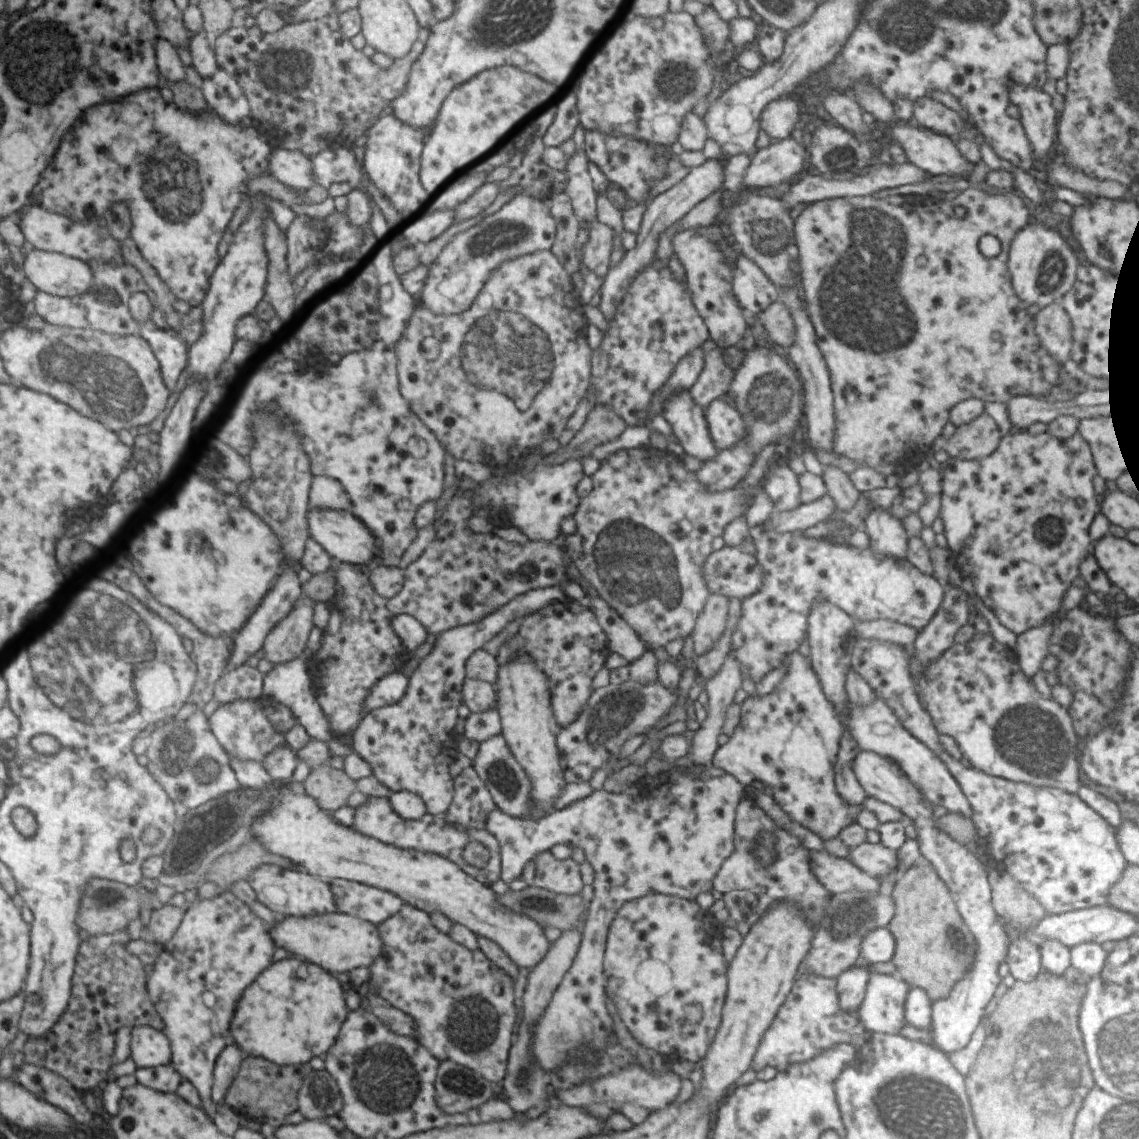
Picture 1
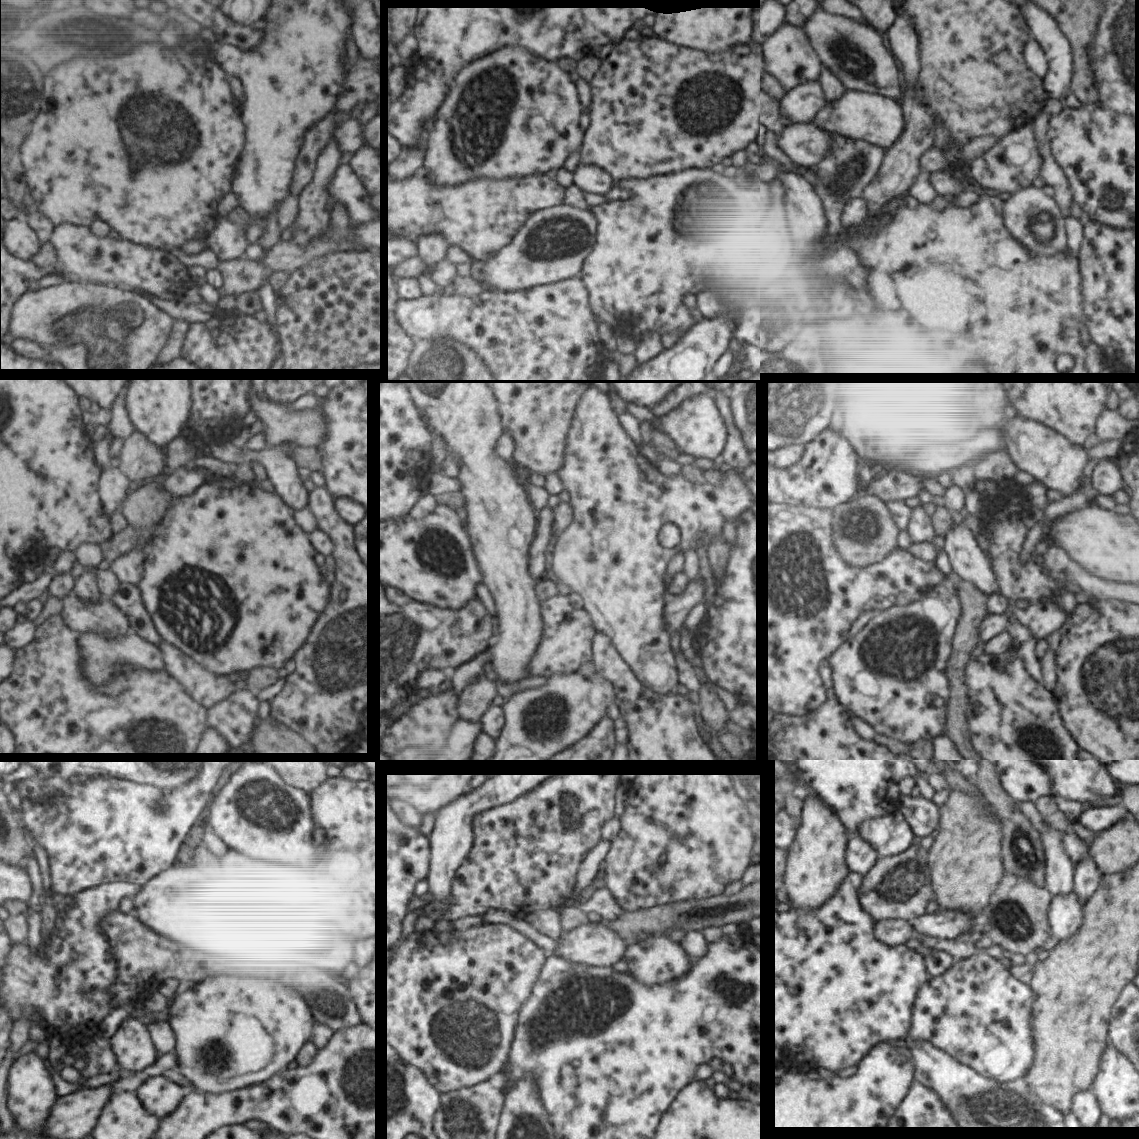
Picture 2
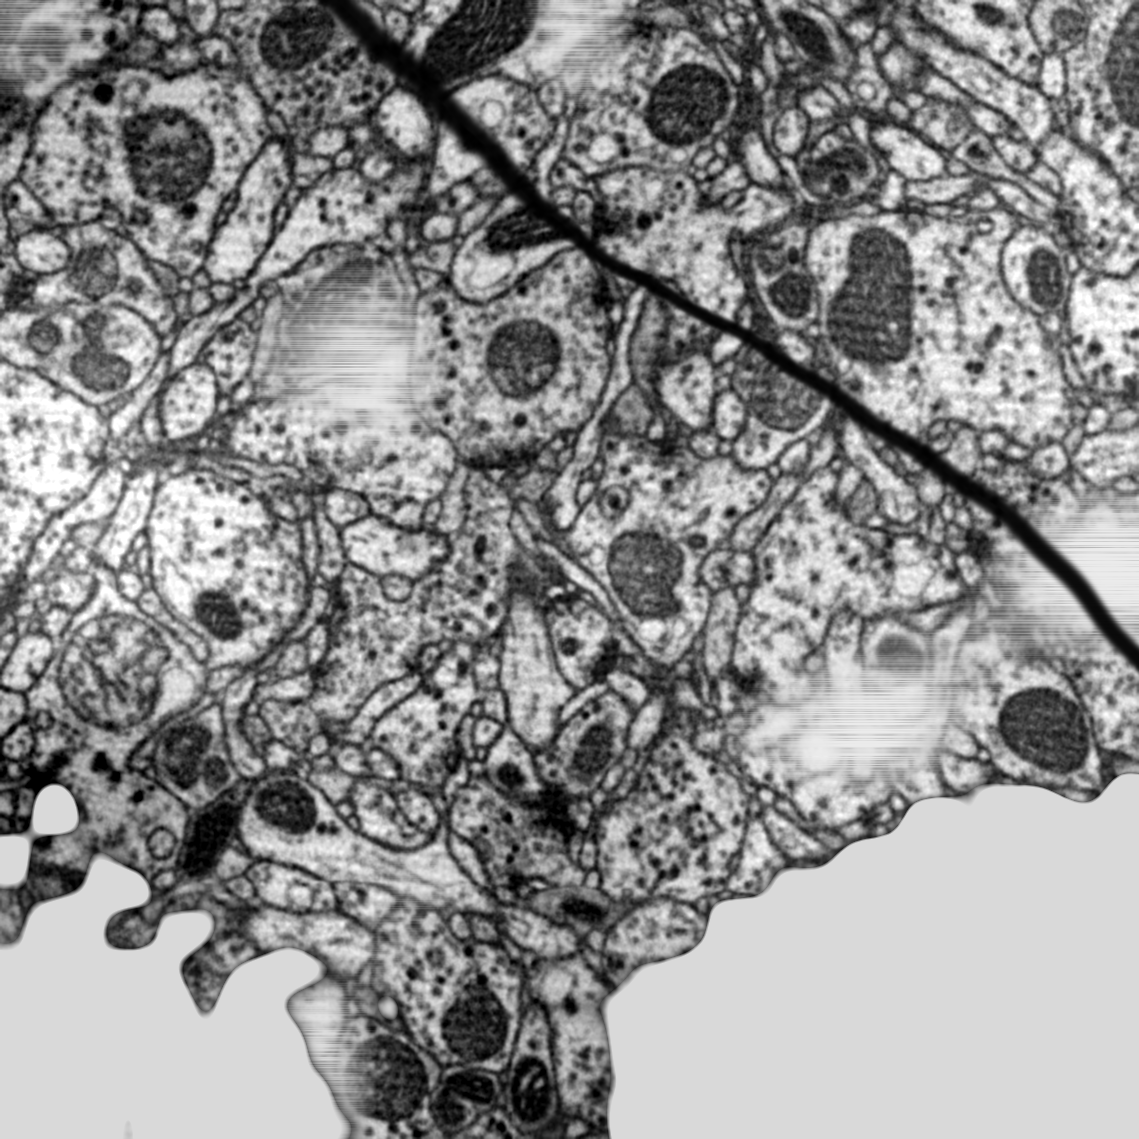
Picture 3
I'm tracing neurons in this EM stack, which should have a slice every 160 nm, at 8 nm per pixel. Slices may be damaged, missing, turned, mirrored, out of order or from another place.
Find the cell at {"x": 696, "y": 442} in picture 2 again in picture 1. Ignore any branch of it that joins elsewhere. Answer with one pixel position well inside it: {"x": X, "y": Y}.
{"x": 724, "y": 422}

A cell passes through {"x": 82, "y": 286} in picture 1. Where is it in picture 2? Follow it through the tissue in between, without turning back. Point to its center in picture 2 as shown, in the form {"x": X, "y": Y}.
{"x": 20, "y": 239}

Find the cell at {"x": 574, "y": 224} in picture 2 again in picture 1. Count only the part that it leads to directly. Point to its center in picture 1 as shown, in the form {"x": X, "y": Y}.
{"x": 526, "y": 225}

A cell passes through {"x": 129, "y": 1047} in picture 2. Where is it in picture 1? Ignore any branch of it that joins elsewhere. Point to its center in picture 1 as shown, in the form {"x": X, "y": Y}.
{"x": 150, "y": 1049}

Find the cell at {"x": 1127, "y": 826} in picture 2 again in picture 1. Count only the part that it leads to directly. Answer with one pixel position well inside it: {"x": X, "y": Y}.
{"x": 1136, "y": 893}

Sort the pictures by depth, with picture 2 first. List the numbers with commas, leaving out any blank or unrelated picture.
2, 3, 1

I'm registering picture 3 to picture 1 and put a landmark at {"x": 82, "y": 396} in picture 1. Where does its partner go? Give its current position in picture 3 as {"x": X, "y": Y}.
{"x": 66, "y": 373}

